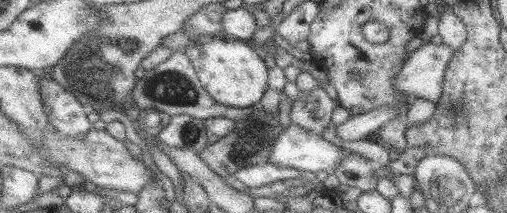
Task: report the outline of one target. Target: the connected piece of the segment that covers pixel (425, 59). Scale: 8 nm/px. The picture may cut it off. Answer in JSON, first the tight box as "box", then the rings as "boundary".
{"box":[393,40,455,103],"boundary":[[[431,40],[410,51],[393,85],[411,98],[425,98],[437,103],[442,93],[445,71],[455,50]]]}

